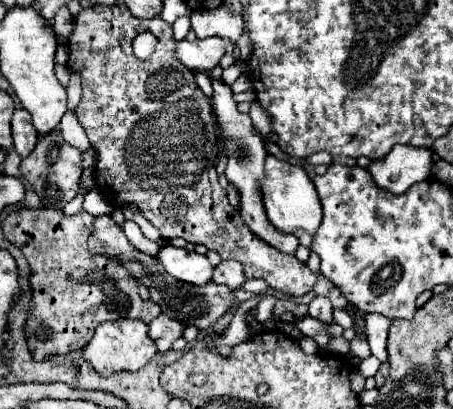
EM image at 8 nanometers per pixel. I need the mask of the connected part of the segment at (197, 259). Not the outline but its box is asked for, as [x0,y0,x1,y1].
[156,244,214,286]

